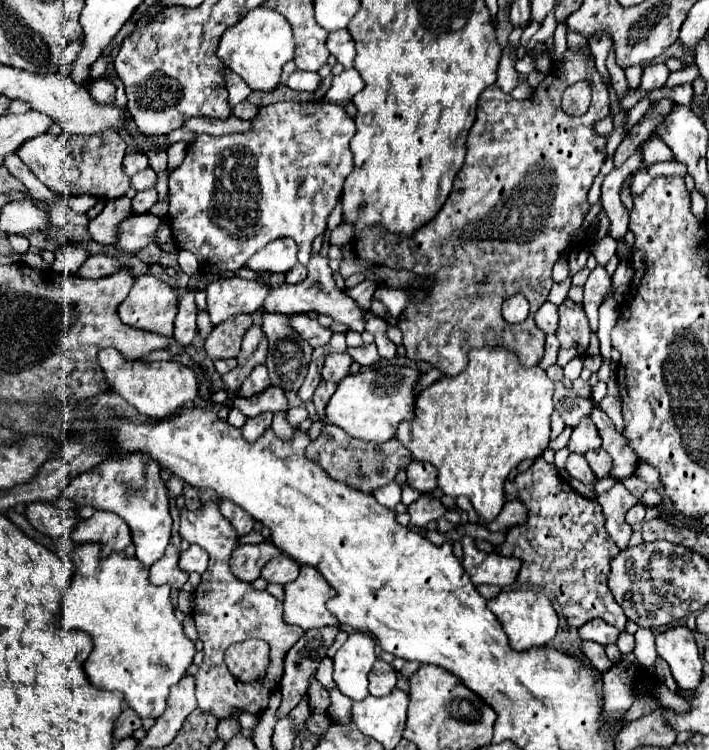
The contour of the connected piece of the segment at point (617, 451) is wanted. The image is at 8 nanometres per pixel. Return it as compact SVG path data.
M594 408L592 412L592 422L598 428L598 434L602 438L602 448L610 454L612 458L612 472L610 478L614 482L624 482L626 478L636 476L636 466L638 466L638 456L636 452L630 448L628 440L624 438L624 434L620 434L620 430L612 424L612 420L606 416L606 412L602 412L600 408Z

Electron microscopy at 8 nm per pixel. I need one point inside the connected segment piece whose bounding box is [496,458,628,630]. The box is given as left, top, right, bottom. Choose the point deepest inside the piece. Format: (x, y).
(565, 549)

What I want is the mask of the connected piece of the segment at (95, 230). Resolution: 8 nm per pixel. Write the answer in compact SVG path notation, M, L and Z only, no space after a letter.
M122 196L122 198L114 198L110 202L106 202L104 210L90 220L88 230L92 234L92 238L102 244L102 246L116 246L118 244L118 226L122 224L124 218L130 218L134 212L130 212L130 198Z

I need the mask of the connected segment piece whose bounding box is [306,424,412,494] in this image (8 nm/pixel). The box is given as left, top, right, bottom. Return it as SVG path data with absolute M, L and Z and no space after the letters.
M326 424L320 438L308 444L306 458L318 462L318 466L332 480L338 480L350 488L356 488L356 490L368 492L368 494L372 494L376 488L388 484L388 482L392 482L396 472L400 468L406 468L412 462L410 450L404 448L396 438L382 442L382 444L366 444L362 440L350 438L344 430L340 430L338 426L332 426L332 424Z

